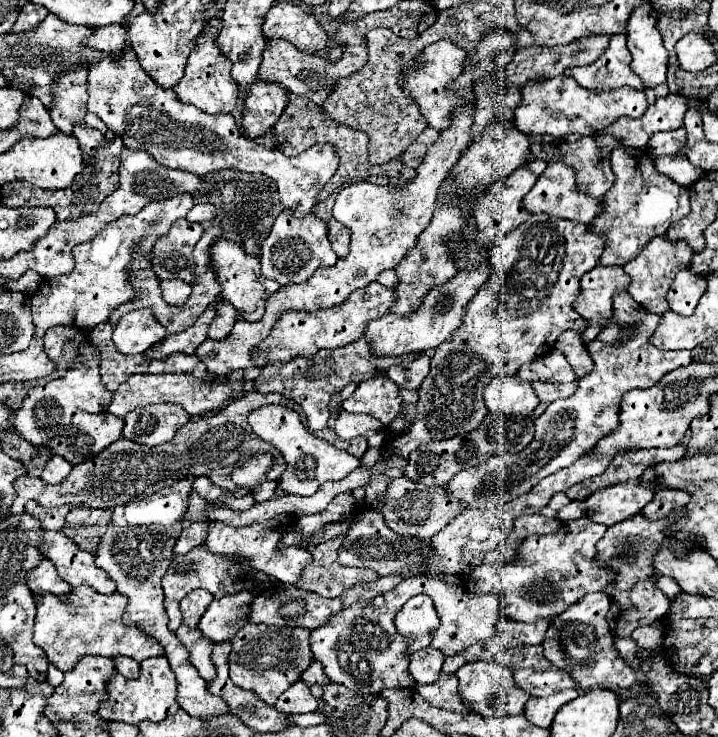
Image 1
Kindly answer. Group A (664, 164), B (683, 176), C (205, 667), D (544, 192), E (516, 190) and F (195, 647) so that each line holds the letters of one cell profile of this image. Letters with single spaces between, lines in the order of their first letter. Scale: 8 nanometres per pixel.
A B
C F
D
E

